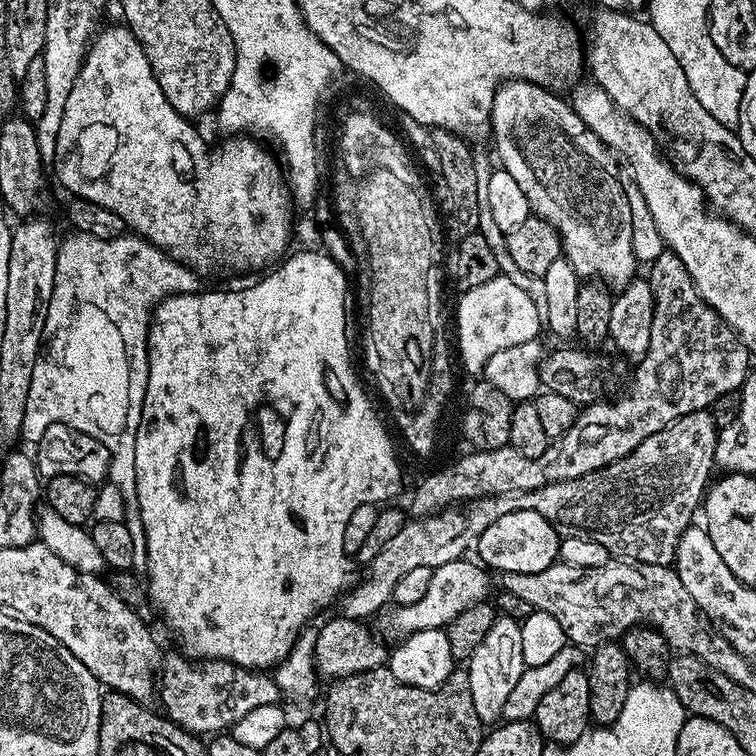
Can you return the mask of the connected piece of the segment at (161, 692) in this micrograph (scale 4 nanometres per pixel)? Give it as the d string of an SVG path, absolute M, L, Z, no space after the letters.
M179 651L165 653L160 662L158 672L158 700L164 706L163 713L169 720L193 735L206 736L218 734L228 729L234 722L238 722L245 714L250 714L257 706L277 704L281 701L282 693L273 675L265 671L240 667L228 660L204 660L195 662Z

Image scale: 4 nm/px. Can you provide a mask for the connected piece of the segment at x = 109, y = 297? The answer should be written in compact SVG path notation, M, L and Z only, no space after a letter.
M77 231L71 235L65 240L63 237L56 249L54 294L44 323L46 347L34 362L20 436L36 442L46 426L65 424L81 436L89 436L106 446L110 457L108 480L122 490L122 498L128 503L123 520L136 520L140 507L136 501L134 450L148 381L148 325L154 311L152 296L163 298L181 291L181 288L185 292L197 291L198 276L191 270L185 271L184 284L180 284L181 265L142 236L125 234L107 240Z

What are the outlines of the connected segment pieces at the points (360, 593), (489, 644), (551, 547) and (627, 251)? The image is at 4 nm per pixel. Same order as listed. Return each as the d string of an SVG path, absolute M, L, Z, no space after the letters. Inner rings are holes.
M445 510L435 516L409 519L398 530L398 535L390 538L386 546L378 553L372 563L367 565L364 581L353 587L339 601L338 608L343 615L352 620L361 621L364 616L372 616L385 603L391 601L394 594L394 586L403 578L409 570L415 570L417 566L430 566L432 569L442 566L446 562L454 562L465 555L473 543L473 533L468 533L468 516L457 510ZM345 599L345 600L344 600ZM344 600L344 601L343 601Z
M500 616L494 622L494 626L490 626L486 638L478 642L474 654L466 661L466 671L470 678L470 695L474 698L474 710L481 724L492 726L501 719L502 706L506 706L506 697L514 690L524 670L520 621Z
M525 508L511 511L481 529L479 534L474 542L474 550L476 548L479 556L477 559L487 569L497 573L537 573L548 569L559 559L559 531L537 511Z
M509 80L496 89L496 97L492 103L490 129L492 128L492 140L496 143L496 156L500 159L499 167L508 172L510 178L514 178L514 182L518 182L522 194L526 194L526 202L531 206L533 213L546 222L550 222L550 226L554 226L554 230L558 230L563 259L568 260L570 266L574 266L577 276L585 281L599 280L601 284L607 284L609 289L619 290L637 279L638 276L638 272L636 272L638 261L634 258L634 245L631 238L630 202L626 202L626 185L616 177L617 157L609 152L608 147L598 138L598 134L594 134L588 129L586 122L582 122L582 118L578 118L571 103L565 97L563 100L560 96L563 95L541 88L539 84L532 84L528 80Z

